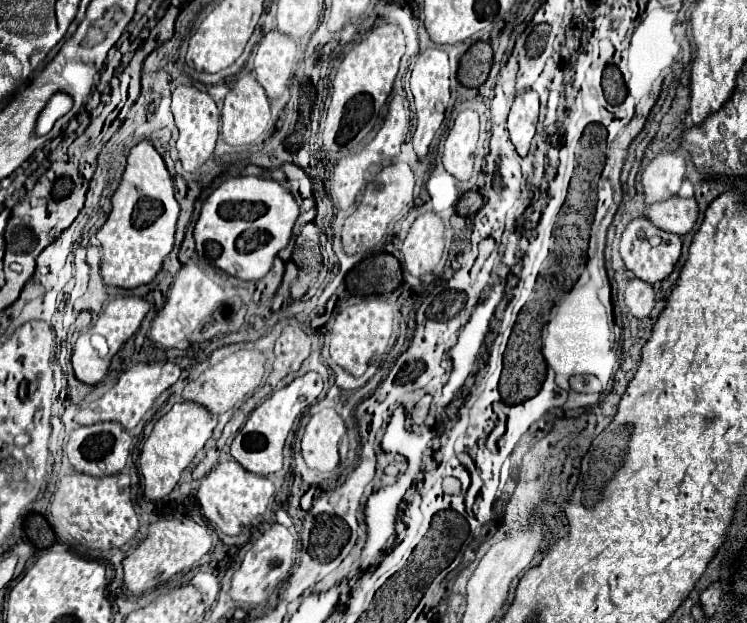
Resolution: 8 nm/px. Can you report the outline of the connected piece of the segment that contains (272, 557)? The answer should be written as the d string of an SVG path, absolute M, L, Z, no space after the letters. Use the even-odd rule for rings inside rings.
M273 524L245 554L239 570L231 578L231 598L235 602L247 602L247 604L263 604L273 594L279 582L283 582L289 576L291 566L295 564L297 556L297 538L281 524Z

